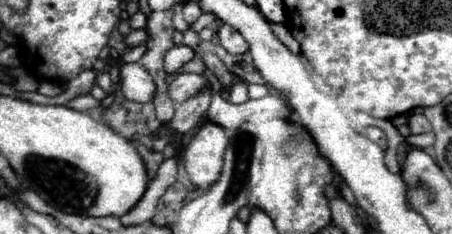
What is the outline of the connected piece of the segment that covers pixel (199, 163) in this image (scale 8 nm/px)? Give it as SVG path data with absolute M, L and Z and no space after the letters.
M206 120L192 134L184 148L182 162L194 186L206 188L214 184L222 170L222 156L228 146L228 136L222 126Z

